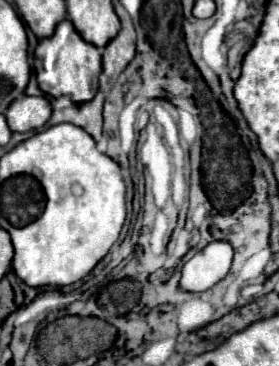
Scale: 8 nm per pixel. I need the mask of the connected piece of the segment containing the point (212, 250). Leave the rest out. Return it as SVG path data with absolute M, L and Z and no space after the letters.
M210 242L182 266L180 288L186 292L204 292L212 288L228 274L232 254L234 252L228 242Z

